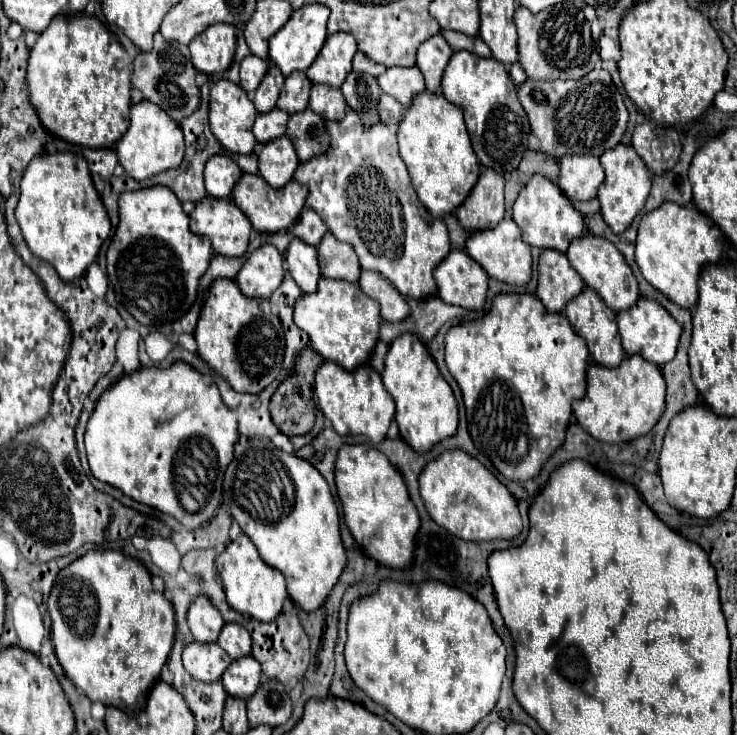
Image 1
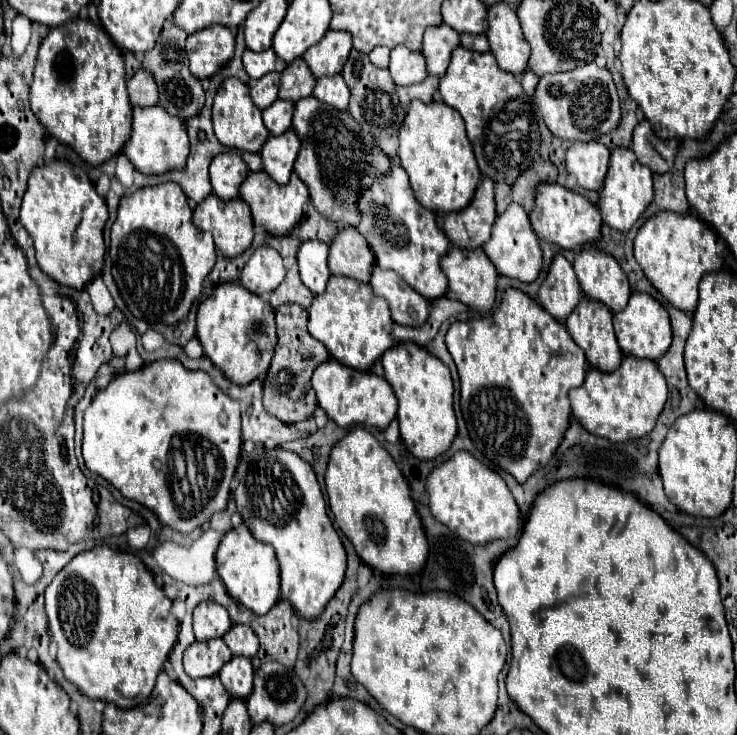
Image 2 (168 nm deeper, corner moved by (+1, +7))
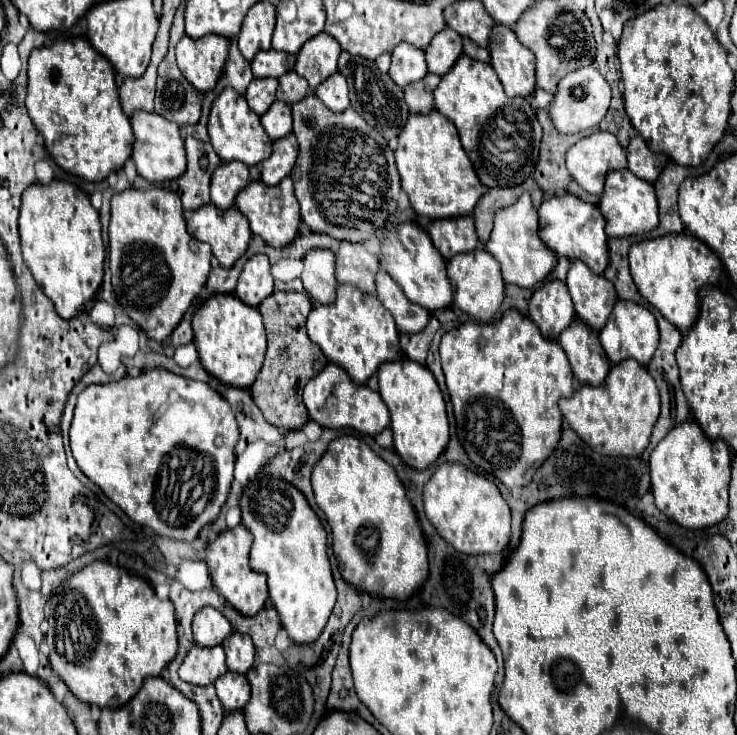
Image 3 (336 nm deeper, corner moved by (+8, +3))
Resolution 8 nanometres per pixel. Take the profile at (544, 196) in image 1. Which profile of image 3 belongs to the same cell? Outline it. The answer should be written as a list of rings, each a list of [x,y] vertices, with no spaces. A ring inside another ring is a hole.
[[[564,192],[552,196],[550,200],[544,200],[538,214],[540,214],[540,238],[548,248],[552,248],[558,256],[582,260],[594,274],[604,274],[608,266],[608,236],[604,232],[606,220],[596,204],[584,202]]]

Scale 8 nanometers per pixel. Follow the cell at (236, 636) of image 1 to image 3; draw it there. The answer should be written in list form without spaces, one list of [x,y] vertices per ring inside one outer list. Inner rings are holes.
[[[238,632],[230,634],[228,640],[224,640],[222,648],[226,652],[228,670],[232,670],[236,674],[246,674],[252,668],[254,642],[248,634],[238,634]]]

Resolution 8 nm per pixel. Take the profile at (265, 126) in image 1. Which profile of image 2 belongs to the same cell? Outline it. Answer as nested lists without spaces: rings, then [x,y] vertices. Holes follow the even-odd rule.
[[[277,100],[269,108],[263,110],[263,122],[269,130],[269,134],[279,136],[291,128],[291,118],[293,118],[293,104],[287,100]]]

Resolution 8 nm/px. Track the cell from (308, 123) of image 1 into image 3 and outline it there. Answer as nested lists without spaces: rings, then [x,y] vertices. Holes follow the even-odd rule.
[[[312,92],[292,106],[292,114],[294,136],[300,144],[300,156],[294,168],[294,190],[300,202],[302,220],[312,232],[328,234],[336,240],[368,242],[378,236],[384,228],[392,224],[400,198],[400,174],[394,164],[394,152],[388,148],[384,136],[380,136],[380,132],[368,126],[366,120],[354,108],[348,108],[342,114],[334,114],[320,100],[316,100]]]

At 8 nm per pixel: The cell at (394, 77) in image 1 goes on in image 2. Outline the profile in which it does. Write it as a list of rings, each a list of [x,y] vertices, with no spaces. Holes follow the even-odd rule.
[[[397,46],[397,48],[391,50],[389,72],[391,72],[391,78],[397,86],[421,84],[427,78],[423,54],[421,52],[411,52],[405,46]]]

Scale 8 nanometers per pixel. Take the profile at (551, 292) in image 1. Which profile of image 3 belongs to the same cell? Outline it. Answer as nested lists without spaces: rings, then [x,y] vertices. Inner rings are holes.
[[[550,280],[540,286],[528,304],[528,316],[548,340],[558,340],[560,332],[574,320],[570,294],[560,280]]]

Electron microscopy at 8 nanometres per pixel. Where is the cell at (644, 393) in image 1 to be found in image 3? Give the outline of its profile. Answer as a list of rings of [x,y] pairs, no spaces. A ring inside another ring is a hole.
[[[624,360],[610,370],[604,384],[600,384],[600,386],[584,384],[570,398],[562,398],[560,410],[566,418],[566,422],[570,424],[570,428],[596,452],[600,452],[604,456],[614,456],[614,458],[620,458],[620,456],[622,458],[638,458],[650,444],[652,428],[660,414],[660,396],[658,396],[656,382],[648,374],[648,370],[642,368],[636,360]]]

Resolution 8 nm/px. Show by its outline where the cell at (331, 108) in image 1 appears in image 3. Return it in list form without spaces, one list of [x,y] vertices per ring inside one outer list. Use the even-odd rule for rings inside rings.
[[[340,72],[332,74],[328,80],[324,80],[316,92],[314,92],[332,112],[344,112],[350,106],[348,98],[348,84]]]

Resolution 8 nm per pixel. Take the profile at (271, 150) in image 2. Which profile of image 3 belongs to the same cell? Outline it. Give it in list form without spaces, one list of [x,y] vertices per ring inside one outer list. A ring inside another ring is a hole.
[[[294,134],[276,140],[272,156],[262,162],[262,172],[260,172],[262,182],[268,186],[280,184],[282,178],[286,178],[292,172],[298,152],[300,148],[298,148],[298,140],[294,138]]]

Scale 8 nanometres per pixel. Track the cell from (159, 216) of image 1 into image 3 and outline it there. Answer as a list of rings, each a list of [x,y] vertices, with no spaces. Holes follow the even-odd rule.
[[[128,188],[122,190],[118,194],[112,196],[112,218],[110,218],[110,272],[112,272],[112,286],[116,292],[116,298],[120,302],[120,306],[124,308],[124,312],[146,332],[148,338],[152,340],[166,340],[172,330],[178,326],[178,322],[182,320],[184,312],[190,308],[192,300],[200,296],[202,286],[208,280],[208,272],[210,272],[210,258],[212,258],[212,250],[208,244],[198,244],[196,250],[190,248],[192,236],[186,232],[186,220],[184,220],[184,212],[182,212],[182,204],[180,204],[180,196],[176,196],[176,192],[170,190],[162,190],[162,188],[150,188],[150,190],[136,190],[136,188]]]

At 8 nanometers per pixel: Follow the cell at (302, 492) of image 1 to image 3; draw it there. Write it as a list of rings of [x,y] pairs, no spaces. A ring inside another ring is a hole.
[[[264,474],[260,478],[256,478],[254,482],[248,482],[246,490],[242,492],[240,506],[242,506],[242,524],[254,536],[254,542],[250,548],[252,568],[266,574],[268,596],[280,616],[282,628],[288,632],[288,636],[294,644],[316,642],[336,604],[336,586],[334,586],[330,562],[326,556],[326,532],[324,532],[318,516],[308,506],[306,498],[292,484],[272,478],[272,476],[264,476]]]

